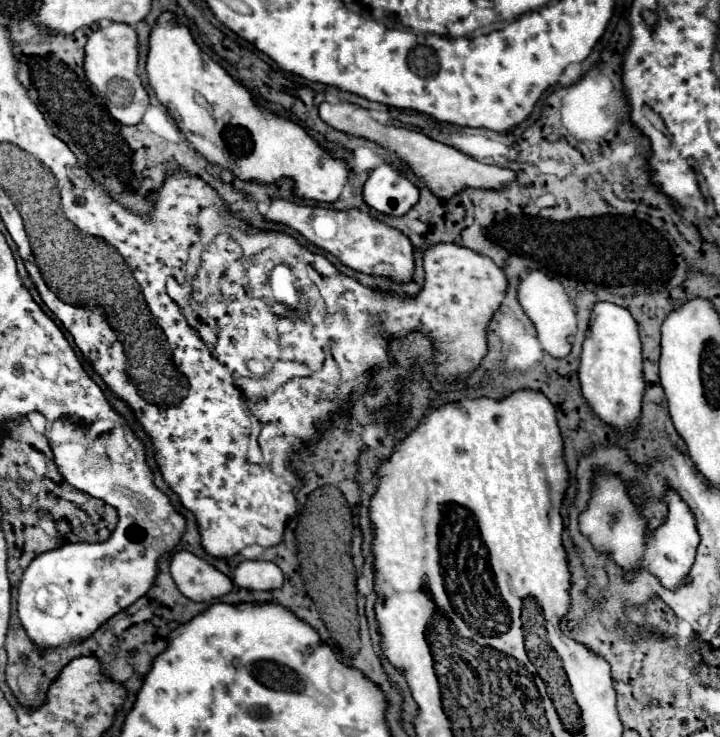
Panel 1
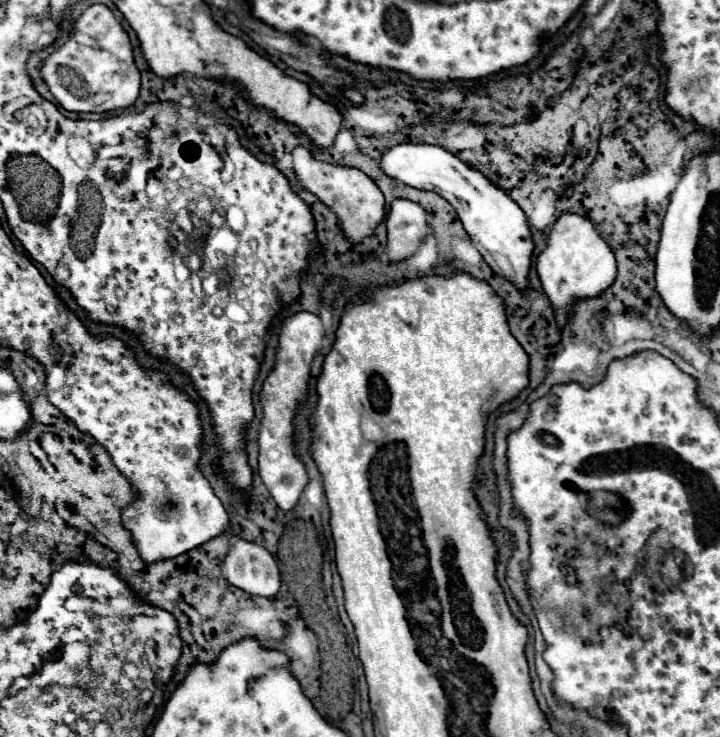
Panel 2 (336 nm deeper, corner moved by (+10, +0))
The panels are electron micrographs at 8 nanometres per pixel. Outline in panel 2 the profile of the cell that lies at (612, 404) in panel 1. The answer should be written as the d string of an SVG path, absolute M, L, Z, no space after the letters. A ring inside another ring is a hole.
M568 211L560 213L556 223L544 233L544 241L546 247L536 257L536 271L546 295L554 305L556 321L562 327L566 323L566 307L570 307L570 303L586 295L598 295L598 291L606 291L606 287L614 283L616 259L608 243L600 237L600 233L594 229L594 223L586 215Z

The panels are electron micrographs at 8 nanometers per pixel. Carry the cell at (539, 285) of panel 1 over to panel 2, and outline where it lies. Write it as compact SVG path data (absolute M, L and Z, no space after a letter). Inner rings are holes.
M402 143L392 147L380 159L380 167L388 177L444 197L458 213L466 233L492 271L514 283L518 289L526 289L534 243L524 211L498 185L450 151L426 143Z

